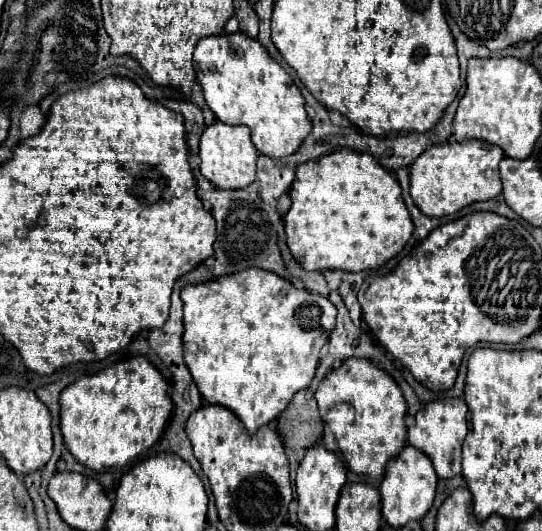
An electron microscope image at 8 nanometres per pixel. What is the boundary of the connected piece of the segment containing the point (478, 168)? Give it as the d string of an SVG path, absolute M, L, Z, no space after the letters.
M483 140L445 142L441 146L431 146L411 164L411 198L425 216L445 216L473 202L491 200L501 192L501 158L503 150Z

